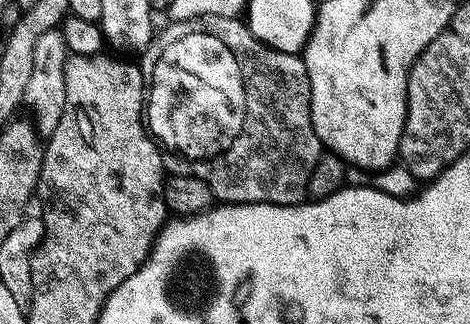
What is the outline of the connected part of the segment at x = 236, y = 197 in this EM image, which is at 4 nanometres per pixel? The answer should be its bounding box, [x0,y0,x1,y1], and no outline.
[193,46,323,207]

